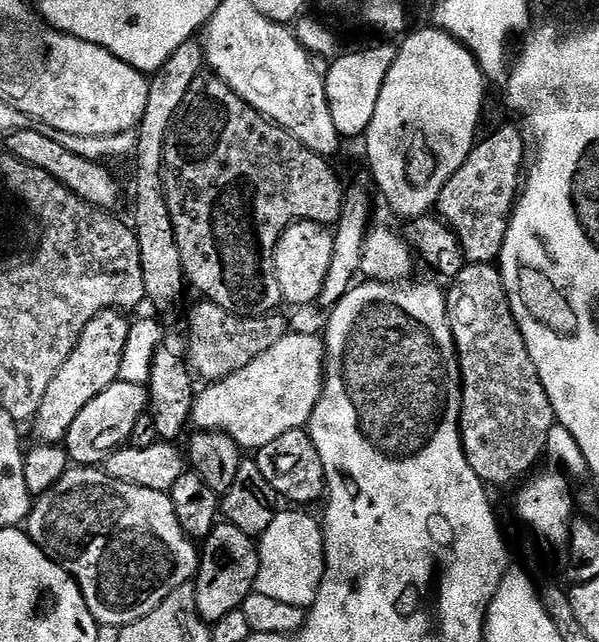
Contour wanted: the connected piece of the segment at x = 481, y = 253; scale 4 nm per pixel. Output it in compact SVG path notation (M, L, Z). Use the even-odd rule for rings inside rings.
M504 124L493 136L485 140L483 137L477 142L470 150L466 162L458 166L436 199L435 211L454 230L468 264L492 264L500 259L508 217L516 207L516 198L522 187L522 169L526 164L526 136L517 128L512 124Z

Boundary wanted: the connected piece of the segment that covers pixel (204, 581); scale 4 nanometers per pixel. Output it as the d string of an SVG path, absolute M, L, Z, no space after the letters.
M227 522L217 523L208 539L203 541L200 568L194 577L198 614L208 625L216 624L218 618L230 614L230 610L243 608L246 598L255 589L259 565L260 549L257 541L242 534L238 526Z

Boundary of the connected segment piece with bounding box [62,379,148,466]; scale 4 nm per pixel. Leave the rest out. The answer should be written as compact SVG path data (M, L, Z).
M119 379L115 384L111 384L90 406L74 418L74 426L63 440L63 445L68 449L68 459L76 466L100 466L103 465L105 455L109 452L115 452L117 448L127 445L132 439L134 422L145 415L148 407L148 390L143 384L126 382Z

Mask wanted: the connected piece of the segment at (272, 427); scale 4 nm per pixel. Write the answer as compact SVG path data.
M289 331L266 354L258 354L250 366L242 366L234 374L204 386L196 392L196 401L192 404L190 420L199 431L224 432L241 449L259 450L262 446L270 446L274 438L282 438L295 428L303 429L312 417L314 406L324 388L324 342L319 335L307 336L304 332Z

